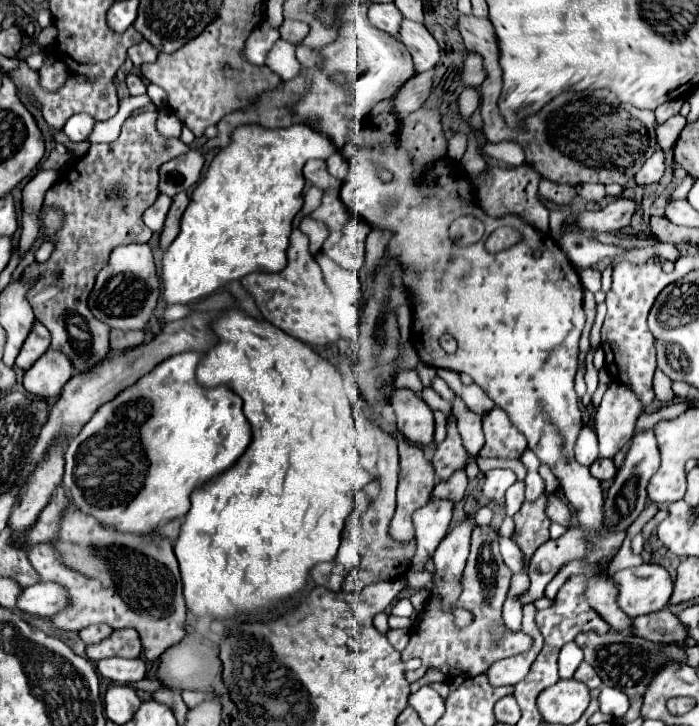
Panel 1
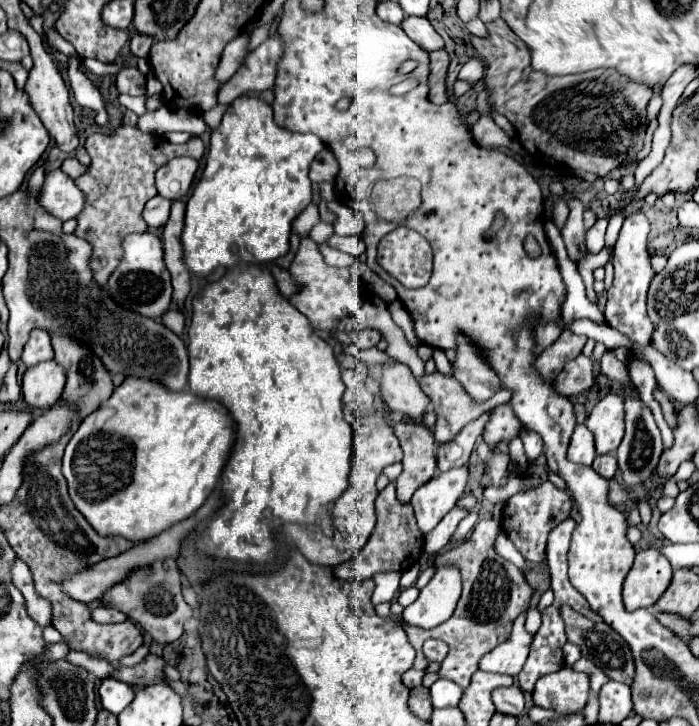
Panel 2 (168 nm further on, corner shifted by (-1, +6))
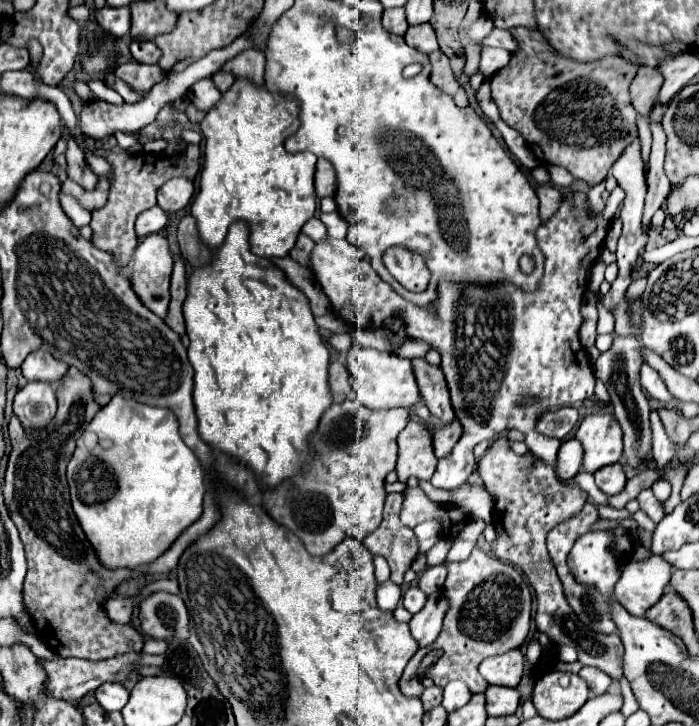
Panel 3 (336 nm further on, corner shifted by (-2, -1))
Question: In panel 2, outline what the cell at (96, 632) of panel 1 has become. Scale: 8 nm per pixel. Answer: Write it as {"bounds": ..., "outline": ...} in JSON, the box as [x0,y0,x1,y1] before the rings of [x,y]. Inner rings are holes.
{"bounds":[91,606,127,624],"outline":[[[103,606],[95,608],[95,610],[91,612],[91,618],[93,618],[95,622],[101,622],[101,624],[113,624],[113,622],[123,622],[123,620],[127,620],[119,610],[103,608]]]}

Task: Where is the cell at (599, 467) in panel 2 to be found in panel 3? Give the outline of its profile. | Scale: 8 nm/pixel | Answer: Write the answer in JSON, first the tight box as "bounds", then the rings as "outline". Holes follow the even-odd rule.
{"bounds":[594,463,626,495],"outline":[[[620,463],[602,467],[600,471],[594,473],[596,477],[596,485],[606,493],[606,495],[616,495],[626,487],[626,475]]]}

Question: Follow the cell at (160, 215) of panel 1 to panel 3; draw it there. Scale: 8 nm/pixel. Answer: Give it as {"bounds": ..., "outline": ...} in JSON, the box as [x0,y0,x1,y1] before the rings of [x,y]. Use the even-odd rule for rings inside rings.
{"bounds":[136,205,168,239],"outline":[[[156,205],[156,207],[152,207],[152,209],[138,215],[138,219],[136,219],[136,235],[140,239],[144,239],[150,233],[158,233],[160,227],[166,225],[166,221],[168,221],[166,213]]]}

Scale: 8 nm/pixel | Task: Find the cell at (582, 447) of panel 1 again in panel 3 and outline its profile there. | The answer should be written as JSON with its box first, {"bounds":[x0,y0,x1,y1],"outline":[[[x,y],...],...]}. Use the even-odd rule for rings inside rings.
{"bounds":[556,439,582,481],"outline":[[[566,439],[560,445],[558,457],[556,457],[556,477],[560,481],[568,481],[572,477],[578,475],[580,467],[582,467],[582,445],[576,439]]]}

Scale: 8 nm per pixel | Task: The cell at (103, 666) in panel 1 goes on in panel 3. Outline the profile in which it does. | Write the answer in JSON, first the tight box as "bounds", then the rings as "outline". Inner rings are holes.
{"bounds":[144,639,168,655],"outline":[[[148,639],[144,643],[144,651],[152,653],[152,655],[164,655],[168,649],[168,641],[156,641],[156,639]]]}

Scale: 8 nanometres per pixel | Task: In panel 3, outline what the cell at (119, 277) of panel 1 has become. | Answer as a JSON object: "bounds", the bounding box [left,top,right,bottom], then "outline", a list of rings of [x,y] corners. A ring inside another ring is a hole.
{"bounds":[132,233,172,317],"outline":[[[158,233],[144,237],[134,251],[132,287],[140,301],[158,317],[166,317],[168,313],[172,263],[170,243]]]}

